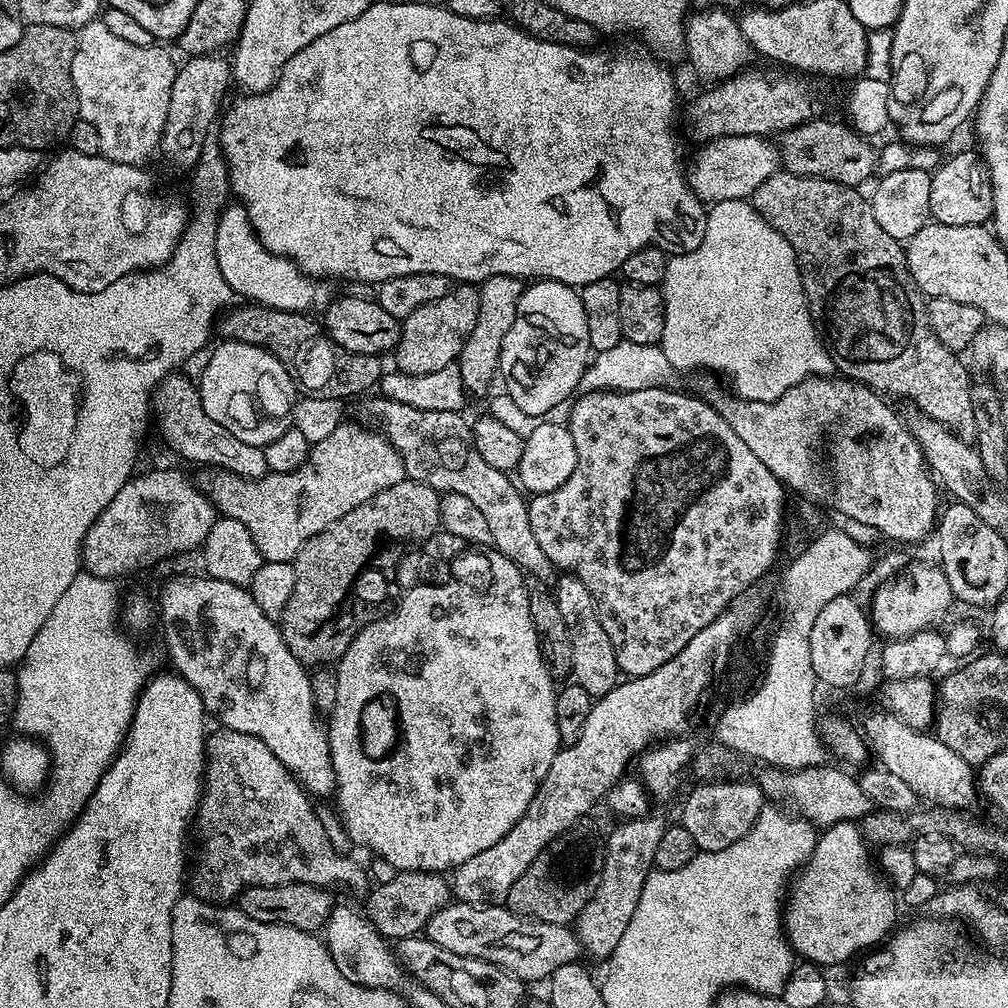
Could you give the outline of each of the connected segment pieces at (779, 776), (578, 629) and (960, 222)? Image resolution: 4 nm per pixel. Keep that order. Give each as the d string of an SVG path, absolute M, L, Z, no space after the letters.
M768 766L758 777L758 783L769 801L779 802L787 806L793 813L799 814L812 825L821 829L829 828L843 820L859 822L873 811L870 798L862 792L862 786L855 775L851 776L843 767L805 766L795 770L781 770L776 766Z
M571 574L561 575L555 581L554 595L558 602L558 610L562 610L562 618L566 618L566 626L570 630L571 679L580 684L582 690L586 690L586 694L594 698L602 697L614 690L622 673L618 666L618 658L614 658L614 646L610 646L610 637L607 636L606 630L602 630L594 598L590 590L586 590L586 582Z
M979 151L960 152L943 161L932 175L930 186L931 219L946 226L987 225L992 219L994 190L990 182L990 170Z

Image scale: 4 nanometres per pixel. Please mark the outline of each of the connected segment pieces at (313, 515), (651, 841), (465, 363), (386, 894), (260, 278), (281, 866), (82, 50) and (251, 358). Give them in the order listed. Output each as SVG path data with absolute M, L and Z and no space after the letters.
M341 422L328 438L311 445L306 462L302 462L302 466L293 472L268 472L259 480L248 480L244 476L227 472L225 468L208 468L201 472L204 472L200 476L204 482L203 491L207 492L217 513L242 522L250 530L260 555L270 562L295 561L298 550L302 550L302 546L306 546L314 534L322 534L322 530L338 522L342 514L350 514L354 506L374 498L382 490L406 478L402 458L383 434L348 422Z
M645 814L625 819L604 840L604 861L600 881L586 906L574 921L574 931L581 949L596 960L607 961L618 946L618 938L630 926L630 917L638 898L642 898L642 886L654 870L654 850L666 827L666 820L660 816Z
M495 276L479 285L480 313L478 314L478 322L474 322L474 330L470 330L470 334L466 338L458 357L458 367L460 377L464 383L465 393L472 395L473 392L474 395L480 396L491 386L492 379L497 379L500 355L502 354L502 342L506 338L506 330L510 330L510 326L514 326L514 318L518 310L518 298L524 292L525 287L525 281L518 276Z
M397 871L390 882L374 888L364 906L365 916L387 940L401 940L421 933L429 919L451 901L450 888L439 873L422 871Z
M239 206L225 207L216 222L216 257L222 278L239 297L263 304L266 308L277 308L287 312L311 313L312 307L323 310L332 303L334 291L331 283L307 276L287 256L274 254L256 237L256 231L248 220L246 210Z
M229 728L219 730L207 737L206 740L206 767L204 770L204 783L200 793L200 807L196 809L194 817L194 836L200 839L200 857L195 857L194 867L190 872L190 888L195 895L201 900L209 902L232 902L239 897L242 890L246 890L250 886L270 886L271 884L291 884L293 882L311 882L318 885L319 888L328 890L333 886L331 884L364 884L369 883L370 876L367 871L360 869L360 864L356 860L352 860L351 855L344 855L337 852L331 845L328 837L328 828L325 821L314 807L313 801L307 792L304 791L303 785L290 770L286 770L286 766L282 766L282 762L278 762L278 758L274 754L274 750L270 750L270 746L266 746L266 742L262 742L258 738L254 738L250 734L235 732Z
M100 18L90 21L76 32L72 77L74 90L78 94L80 119L90 122L90 126L98 130L102 141L100 155L108 160L140 166L152 151L155 153L159 149L178 69L177 61L172 61L171 54L164 48L167 47L134 46L123 38L117 38Z
M224 340L214 348L198 379L204 412L214 422L226 426L234 438L259 448L293 427L292 410L298 400L298 385L282 362L271 356L267 348L250 346L241 340Z

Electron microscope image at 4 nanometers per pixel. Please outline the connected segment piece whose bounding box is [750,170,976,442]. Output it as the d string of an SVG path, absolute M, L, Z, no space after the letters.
M787 170L775 172L770 178L766 178L758 190L751 196L750 201L756 208L758 214L762 216L774 228L778 230L790 246L793 247L794 254L797 258L797 264L800 267L802 286L805 290L805 297L808 300L809 312L813 318L813 324L817 328L824 343L824 347L829 352L830 358L836 364L836 372L841 377L849 380L855 380L857 384L864 384L867 388L871 388L874 392L879 392L885 397L901 396L904 400L912 403L911 407L918 412L924 412L930 418L934 418L934 422L938 422L942 426L949 428L950 431L958 438L969 442L975 441L976 427L974 426L974 410L970 402L970 390L973 381L968 380L968 368L960 361L961 357L957 353L951 352L946 346L942 346L942 342L938 342L938 338L934 334L934 330L928 321L928 309L926 307L926 297L919 288L916 287L914 278L908 272L908 263L904 257L904 248L901 241L894 239L878 224L874 214L872 213L872 205L866 199L866 196L860 193L859 187L851 188L845 184L838 182L830 182L822 178L814 178L813 176L799 176Z

